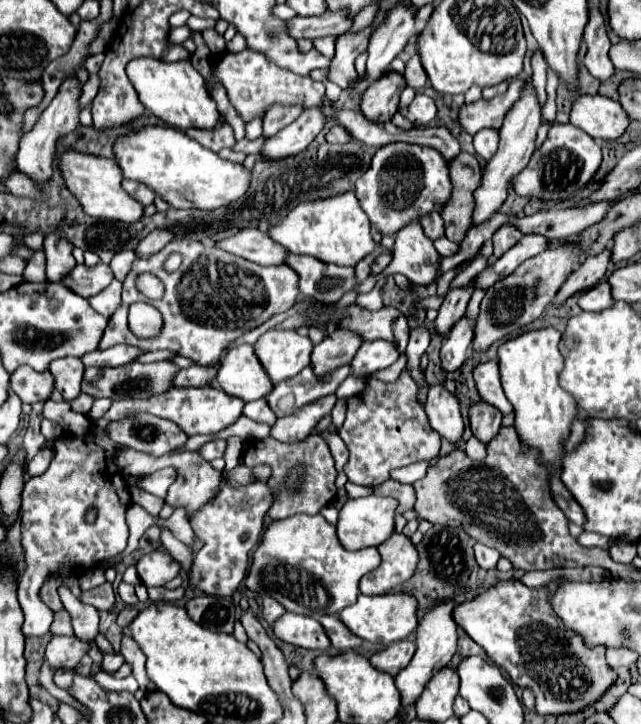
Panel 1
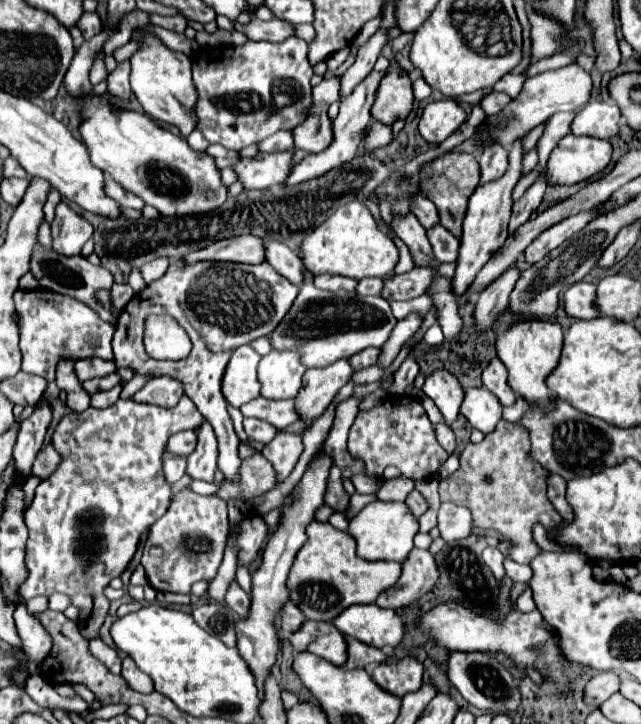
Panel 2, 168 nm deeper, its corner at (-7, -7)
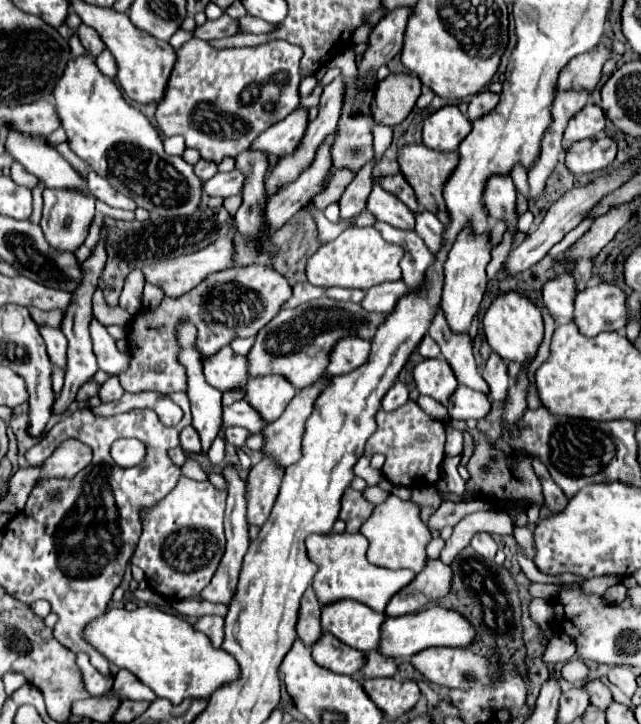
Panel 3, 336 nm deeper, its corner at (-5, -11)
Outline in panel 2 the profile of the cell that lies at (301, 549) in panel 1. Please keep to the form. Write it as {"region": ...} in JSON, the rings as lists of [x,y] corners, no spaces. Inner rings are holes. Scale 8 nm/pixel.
{"region":[[[310,522],[306,528],[308,534],[308,542],[298,550],[294,566],[290,570],[288,576],[288,590],[290,590],[290,598],[294,604],[298,604],[298,608],[302,608],[304,616],[308,620],[326,620],[332,622],[334,616],[338,616],[344,608],[352,606],[352,604],[370,604],[376,602],[376,598],[392,588],[396,584],[396,580],[402,574],[402,564],[394,564],[394,562],[370,562],[370,560],[362,560],[356,556],[356,542],[350,534],[336,530],[334,526],[330,526],[328,522]]]}

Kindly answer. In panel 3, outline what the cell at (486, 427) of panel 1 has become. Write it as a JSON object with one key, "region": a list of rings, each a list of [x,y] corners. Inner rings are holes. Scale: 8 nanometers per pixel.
{"region":[[[458,386],[448,404],[452,420],[482,420],[490,412],[490,398],[484,392],[476,392],[468,386]]]}

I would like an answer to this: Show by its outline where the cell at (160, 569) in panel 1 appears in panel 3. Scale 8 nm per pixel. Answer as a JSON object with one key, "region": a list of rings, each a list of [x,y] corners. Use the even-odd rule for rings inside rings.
{"region":[[[180,476],[178,486],[142,516],[144,530],[132,564],[142,568],[150,590],[172,600],[196,598],[210,584],[224,554],[224,510],[226,490],[216,490],[210,482],[196,482]]]}

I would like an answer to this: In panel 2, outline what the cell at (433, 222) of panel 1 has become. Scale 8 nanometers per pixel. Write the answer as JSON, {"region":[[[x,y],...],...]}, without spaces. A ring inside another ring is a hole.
{"region":[[[424,194],[414,196],[414,200],[412,200],[412,212],[422,222],[424,228],[432,228],[438,222],[438,212],[436,212],[434,204]]]}

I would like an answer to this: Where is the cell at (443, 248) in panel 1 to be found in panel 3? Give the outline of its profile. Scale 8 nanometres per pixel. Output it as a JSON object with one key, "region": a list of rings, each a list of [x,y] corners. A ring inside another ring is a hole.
{"region":[[[420,212],[420,214],[416,214],[416,234],[420,238],[424,238],[424,242],[430,248],[432,254],[440,252],[444,226],[440,224],[440,220],[432,212]]]}

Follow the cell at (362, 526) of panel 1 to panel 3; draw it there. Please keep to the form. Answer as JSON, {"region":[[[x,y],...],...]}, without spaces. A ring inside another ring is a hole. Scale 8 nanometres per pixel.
{"region":[[[390,494],[380,506],[376,506],[376,512],[362,524],[360,534],[368,538],[368,560],[374,566],[398,570],[408,568],[414,572],[420,572],[426,562],[426,544],[430,540],[428,526],[418,516],[418,506],[410,500],[402,500],[394,494]]]}

